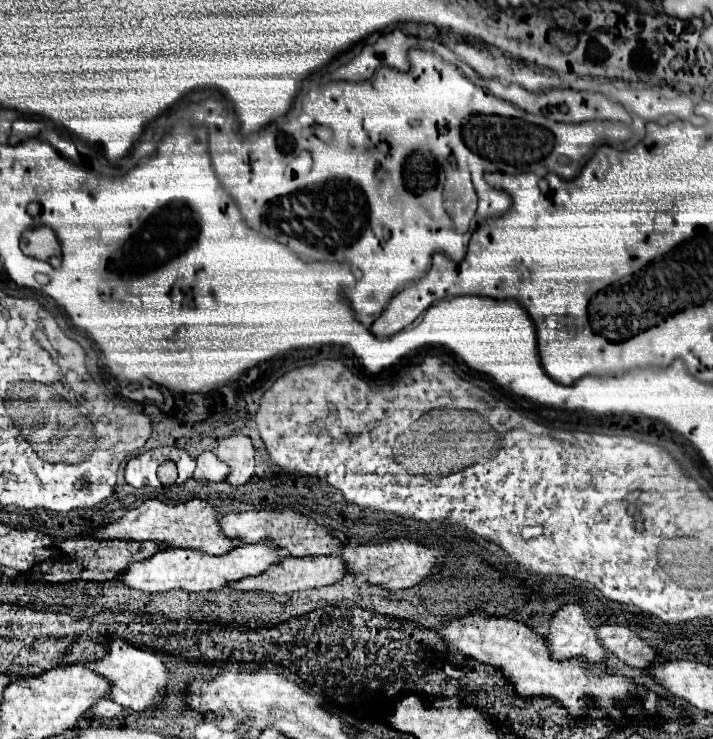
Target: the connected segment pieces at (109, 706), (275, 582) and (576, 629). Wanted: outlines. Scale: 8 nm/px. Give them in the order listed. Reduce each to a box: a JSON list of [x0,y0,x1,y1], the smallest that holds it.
[[91,698,123,718],[231,556,345,594],[547,604,607,662]]

